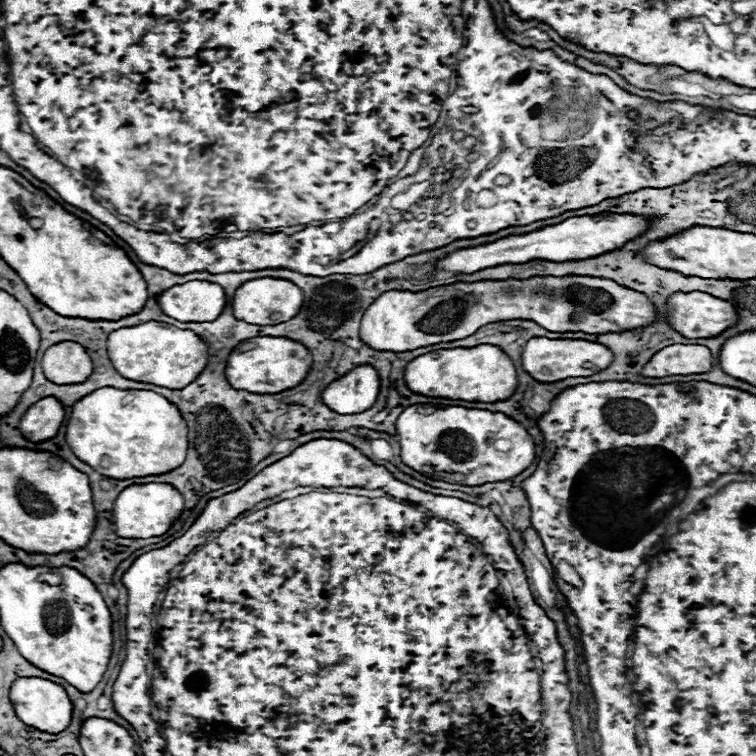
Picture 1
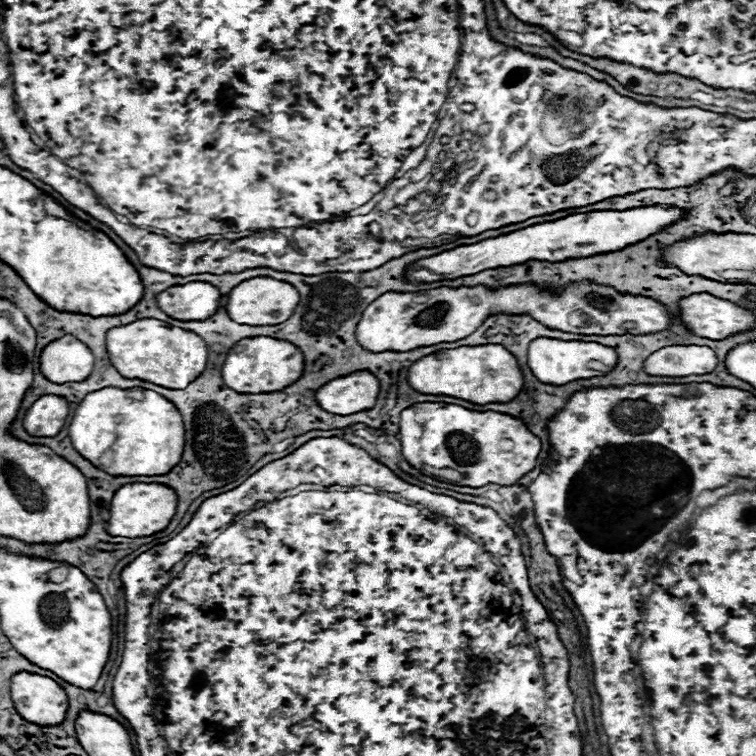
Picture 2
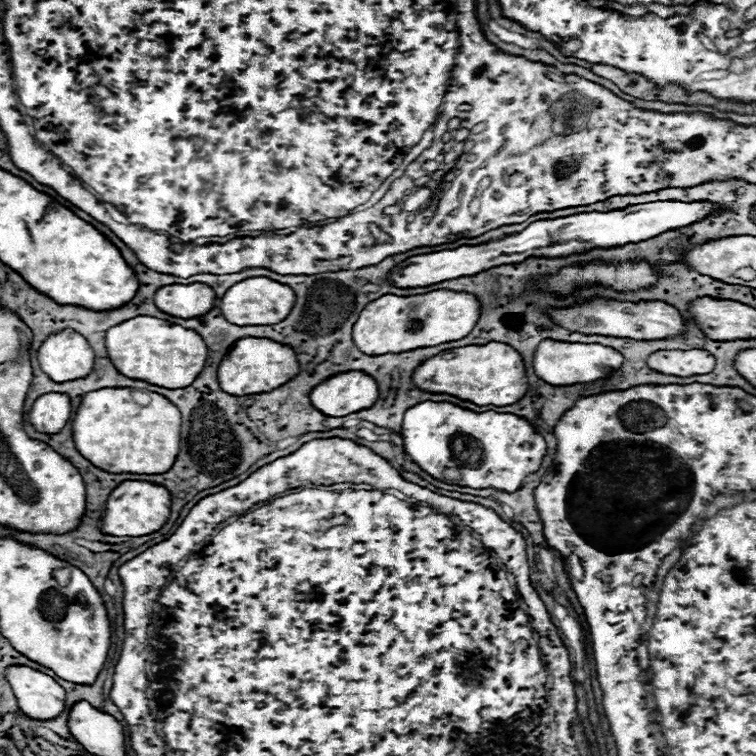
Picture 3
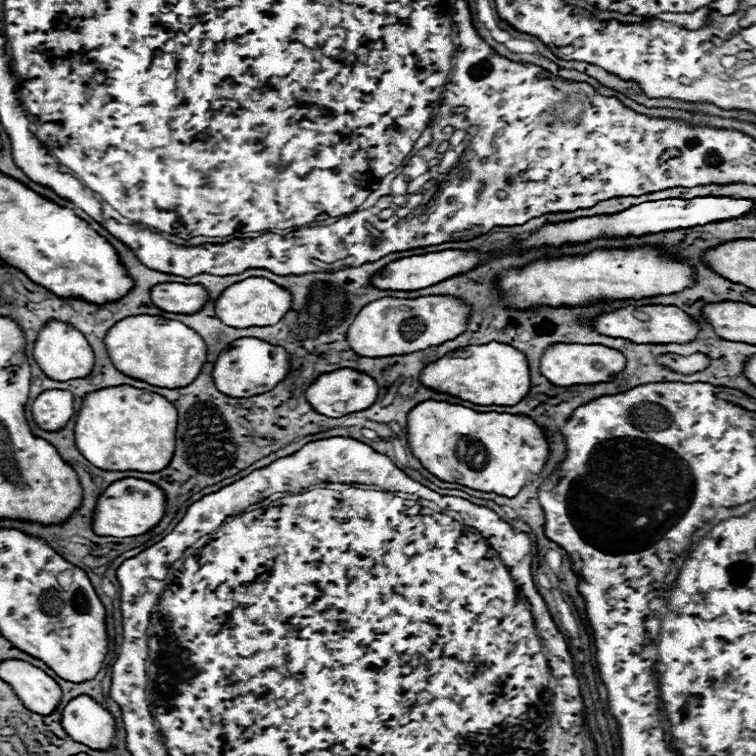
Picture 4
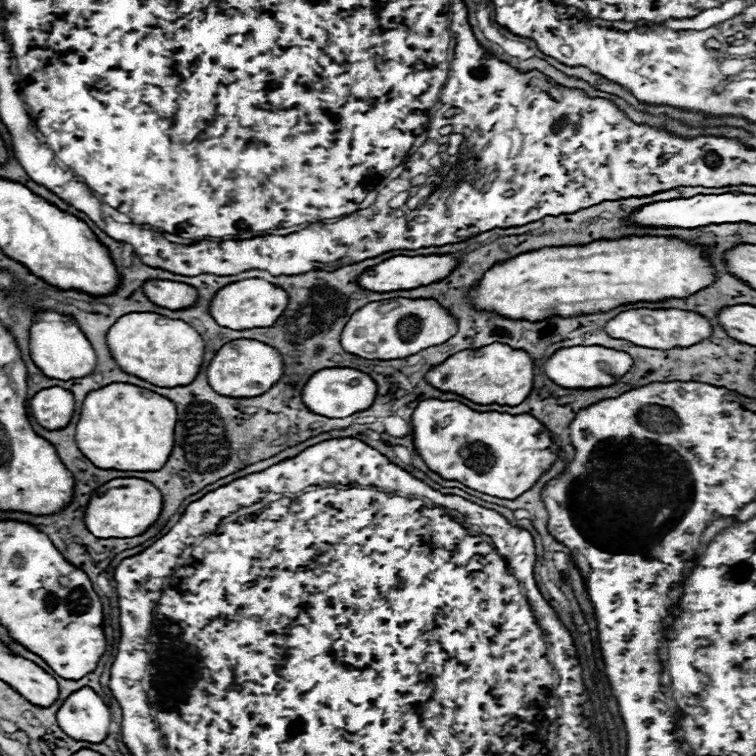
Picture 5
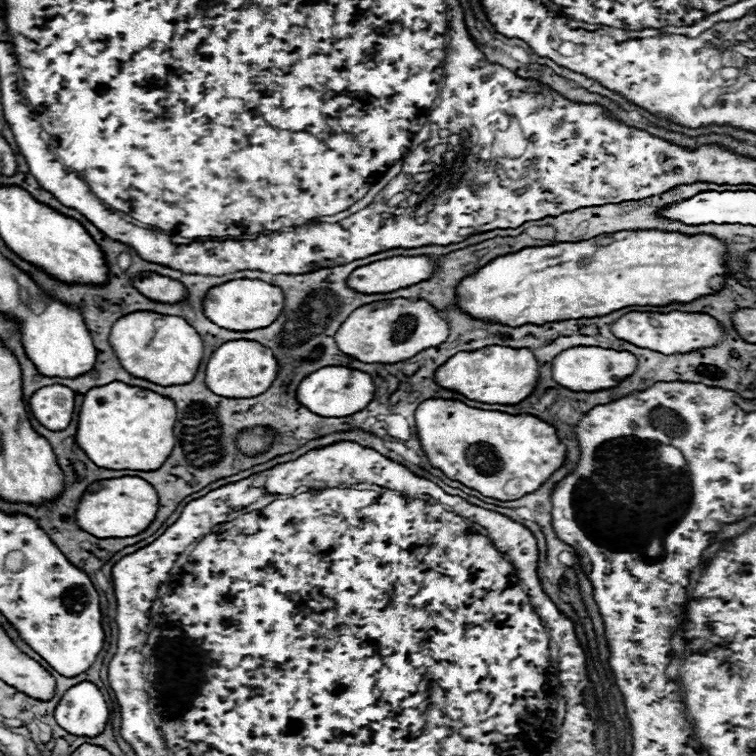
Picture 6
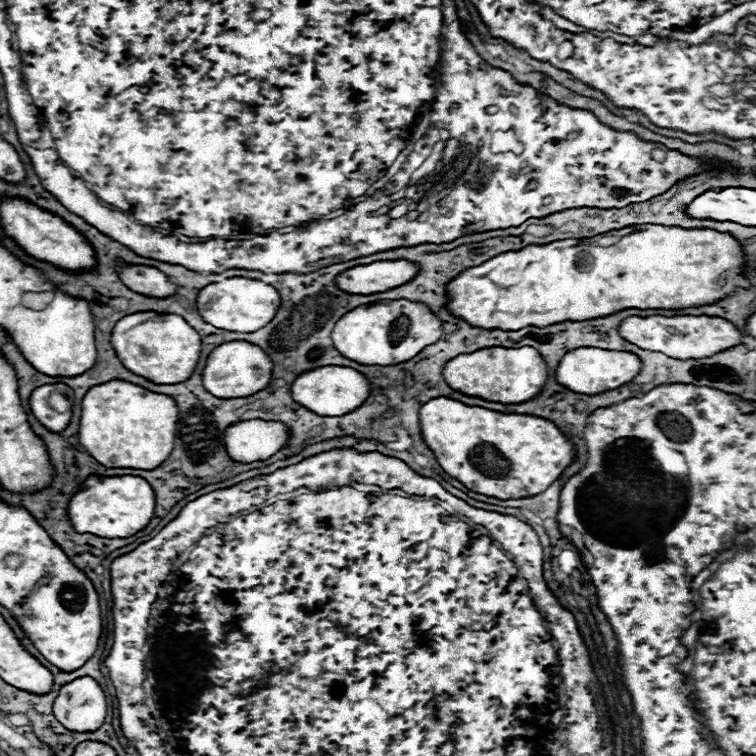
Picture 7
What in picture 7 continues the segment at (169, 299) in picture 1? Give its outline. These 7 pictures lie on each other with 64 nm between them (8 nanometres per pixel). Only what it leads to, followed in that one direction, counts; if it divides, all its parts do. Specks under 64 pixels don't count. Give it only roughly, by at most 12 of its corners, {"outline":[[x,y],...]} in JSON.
{"outline":[[124,266],[120,276],[144,296],[176,294],[166,274],[150,266]]}

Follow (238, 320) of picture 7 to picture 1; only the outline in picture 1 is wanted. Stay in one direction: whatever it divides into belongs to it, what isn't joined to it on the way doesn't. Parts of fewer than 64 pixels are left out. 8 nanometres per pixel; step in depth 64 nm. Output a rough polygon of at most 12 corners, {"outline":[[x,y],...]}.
{"outline":[[256,278],[236,290],[232,310],[248,324],[294,318],[304,294],[282,278]]}

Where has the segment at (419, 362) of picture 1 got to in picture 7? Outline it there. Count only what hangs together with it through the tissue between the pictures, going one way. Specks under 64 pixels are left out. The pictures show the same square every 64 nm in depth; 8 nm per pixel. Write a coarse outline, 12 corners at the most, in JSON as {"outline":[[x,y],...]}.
{"outline":[[492,346],[444,364],[450,388],[520,404],[542,390],[530,346]]}

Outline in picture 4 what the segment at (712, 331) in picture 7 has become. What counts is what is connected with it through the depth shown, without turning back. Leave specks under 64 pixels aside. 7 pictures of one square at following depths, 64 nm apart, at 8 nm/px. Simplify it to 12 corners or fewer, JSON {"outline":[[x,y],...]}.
{"outline":[[624,306],[592,320],[636,344],[688,344],[698,324],[676,306]]}

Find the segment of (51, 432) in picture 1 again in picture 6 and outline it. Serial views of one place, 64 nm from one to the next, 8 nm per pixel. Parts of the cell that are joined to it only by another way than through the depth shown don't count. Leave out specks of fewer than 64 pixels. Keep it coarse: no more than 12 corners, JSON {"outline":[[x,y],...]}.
{"outline":[[60,384],[40,388],[30,410],[44,428],[64,430],[74,392]]}

